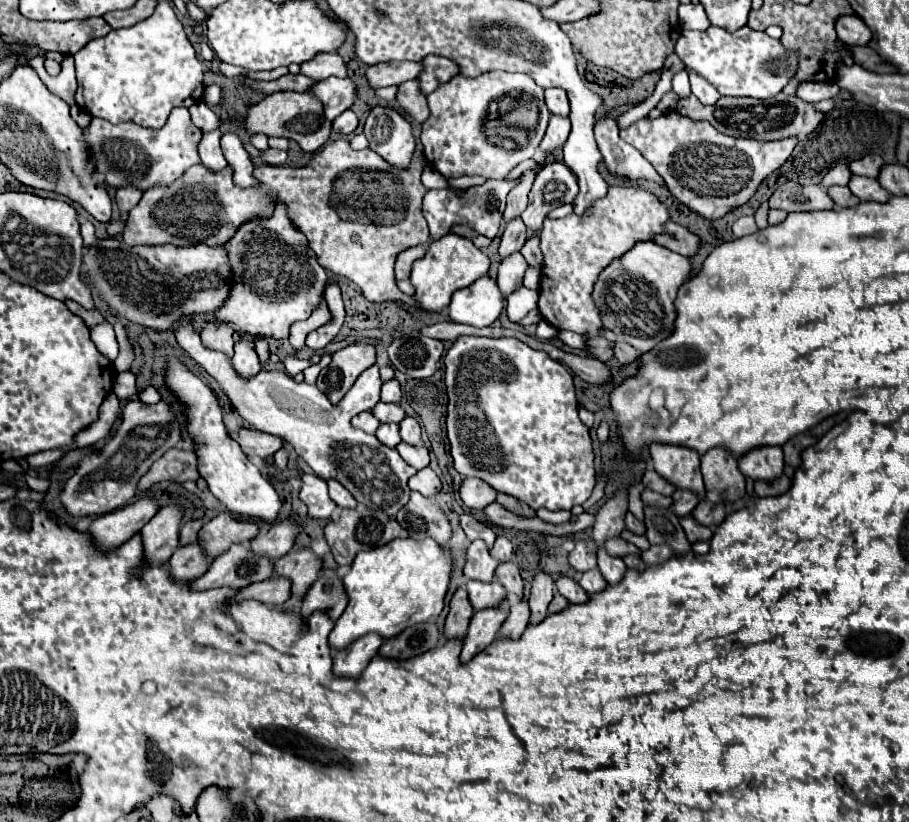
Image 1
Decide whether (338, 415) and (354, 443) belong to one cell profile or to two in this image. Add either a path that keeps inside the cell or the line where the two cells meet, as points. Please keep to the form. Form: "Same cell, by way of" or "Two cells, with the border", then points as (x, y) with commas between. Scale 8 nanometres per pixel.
Same cell, by way of (345, 429)

